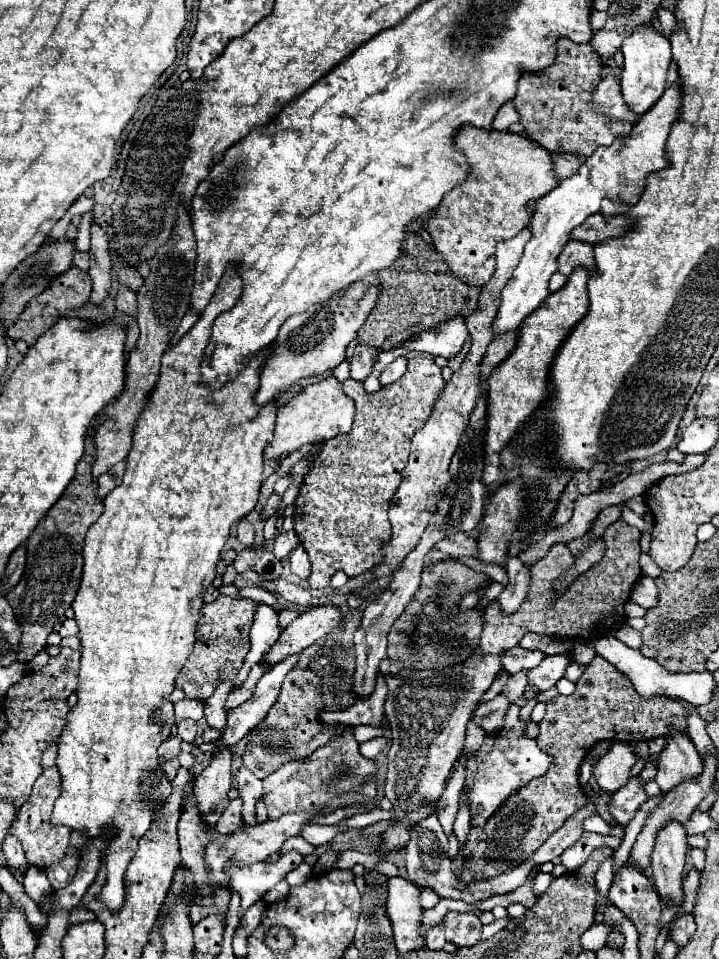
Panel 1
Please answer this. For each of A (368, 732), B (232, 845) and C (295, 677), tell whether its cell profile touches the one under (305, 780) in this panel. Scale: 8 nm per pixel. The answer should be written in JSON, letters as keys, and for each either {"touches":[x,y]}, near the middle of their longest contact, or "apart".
{"A":{"touches":[355,737]},"B":{"touches":[292,812]},"C":{"touches":[302,757]}}

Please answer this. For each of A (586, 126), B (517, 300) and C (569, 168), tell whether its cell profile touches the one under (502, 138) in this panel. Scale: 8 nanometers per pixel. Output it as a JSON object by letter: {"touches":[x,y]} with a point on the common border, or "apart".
{"A":{"touches":[537,142]},"B":{"touches":[546,193]},"C":{"touches":[552,167]}}

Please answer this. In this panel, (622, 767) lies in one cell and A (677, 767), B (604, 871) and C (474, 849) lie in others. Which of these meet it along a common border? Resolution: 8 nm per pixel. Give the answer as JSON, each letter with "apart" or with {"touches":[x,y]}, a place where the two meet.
{"A":"apart","B":"apart","C":{"touches":[623,741]}}

